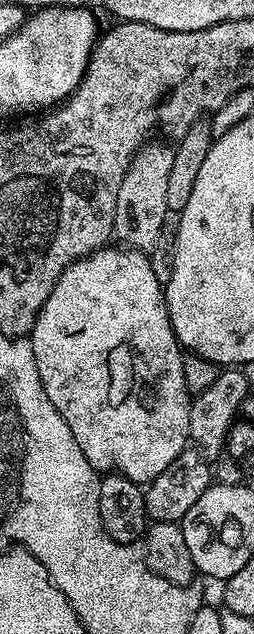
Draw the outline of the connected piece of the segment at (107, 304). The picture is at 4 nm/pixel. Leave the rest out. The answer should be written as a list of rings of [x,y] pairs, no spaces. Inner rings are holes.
[[[106,246],[98,252],[92,252],[84,260],[77,260],[67,270],[63,270],[59,282],[53,287],[47,302],[41,307],[41,312],[35,318],[35,326],[27,343],[33,348],[35,366],[39,366],[39,378],[43,382],[43,390],[47,390],[47,398],[51,398],[51,406],[55,406],[55,410],[59,410],[59,414],[63,414],[63,422],[67,422],[67,426],[71,426],[71,434],[75,434],[75,442],[79,442],[79,450],[83,450],[89,465],[96,468],[98,473],[125,476],[128,480],[145,486],[149,481],[159,478],[159,474],[163,474],[163,470],[167,470],[167,466],[174,464],[190,443],[189,405],[191,393],[183,382],[185,356],[169,321],[169,307],[165,301],[162,277],[161,280],[157,277],[157,272],[153,269],[153,264],[149,261],[150,257],[146,253],[124,246],[113,247]]]

